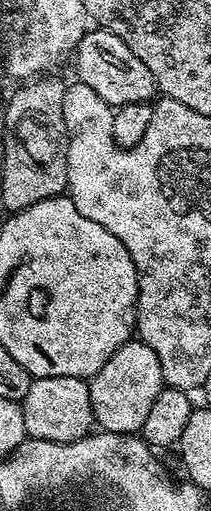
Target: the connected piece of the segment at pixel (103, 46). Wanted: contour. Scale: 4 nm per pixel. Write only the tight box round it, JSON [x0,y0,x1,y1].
[74,28,157,106]

